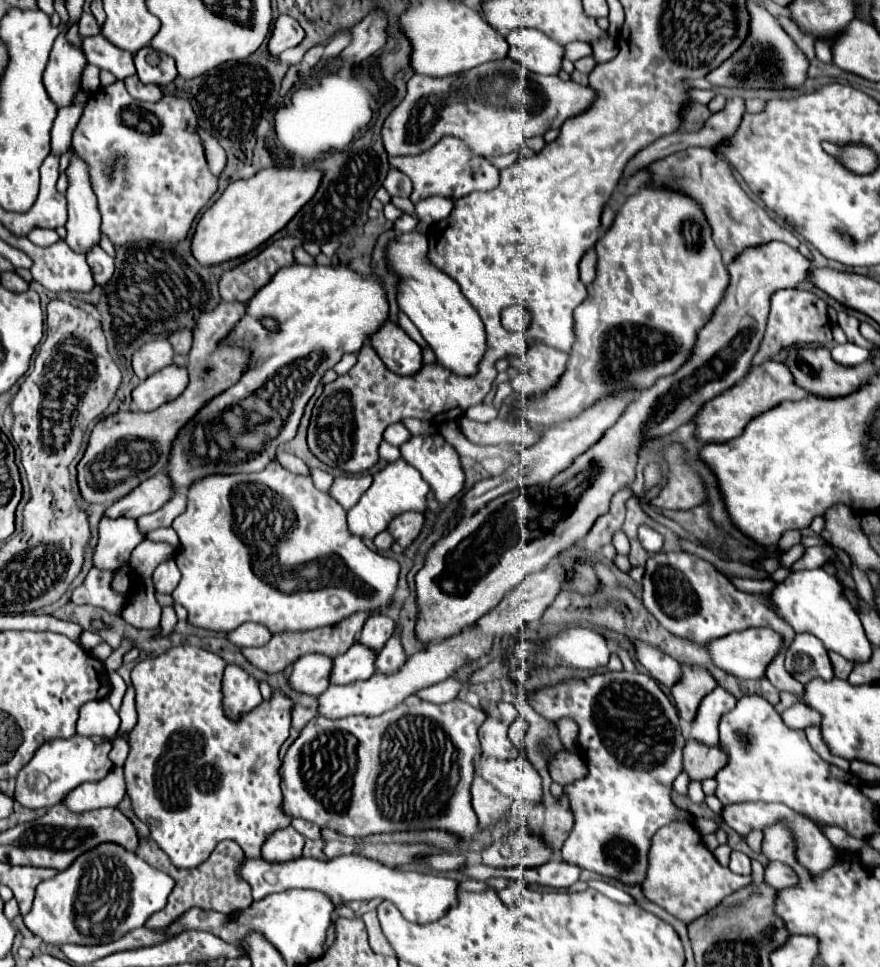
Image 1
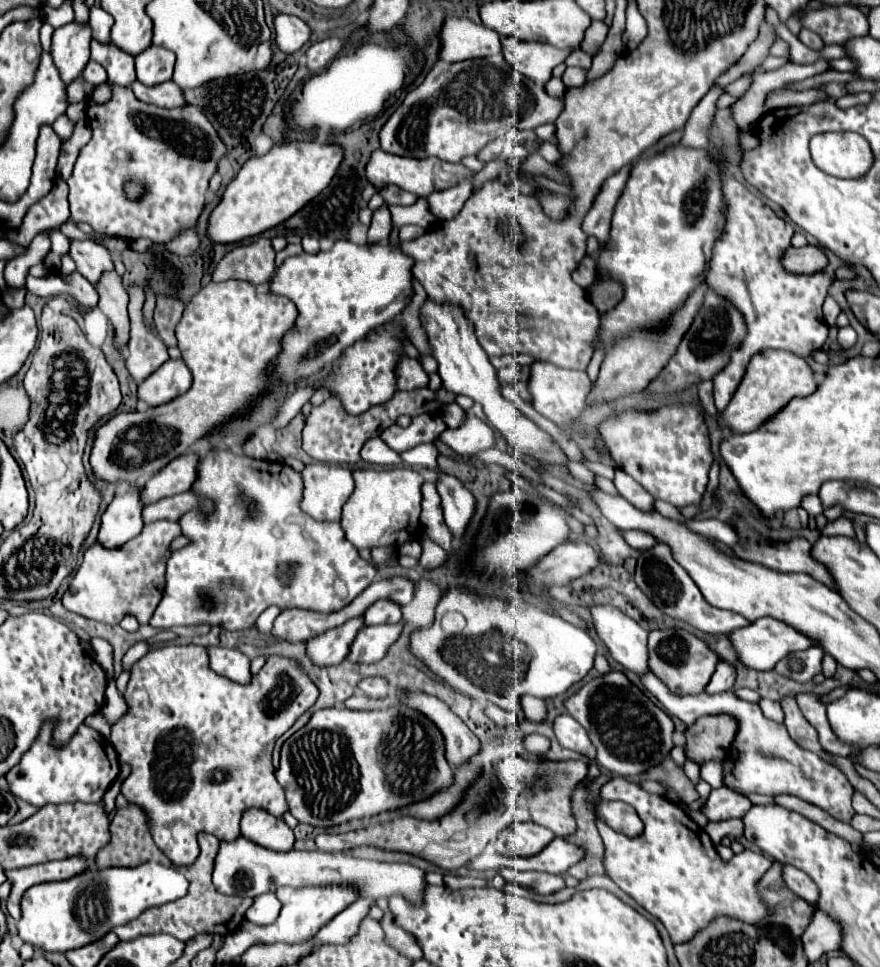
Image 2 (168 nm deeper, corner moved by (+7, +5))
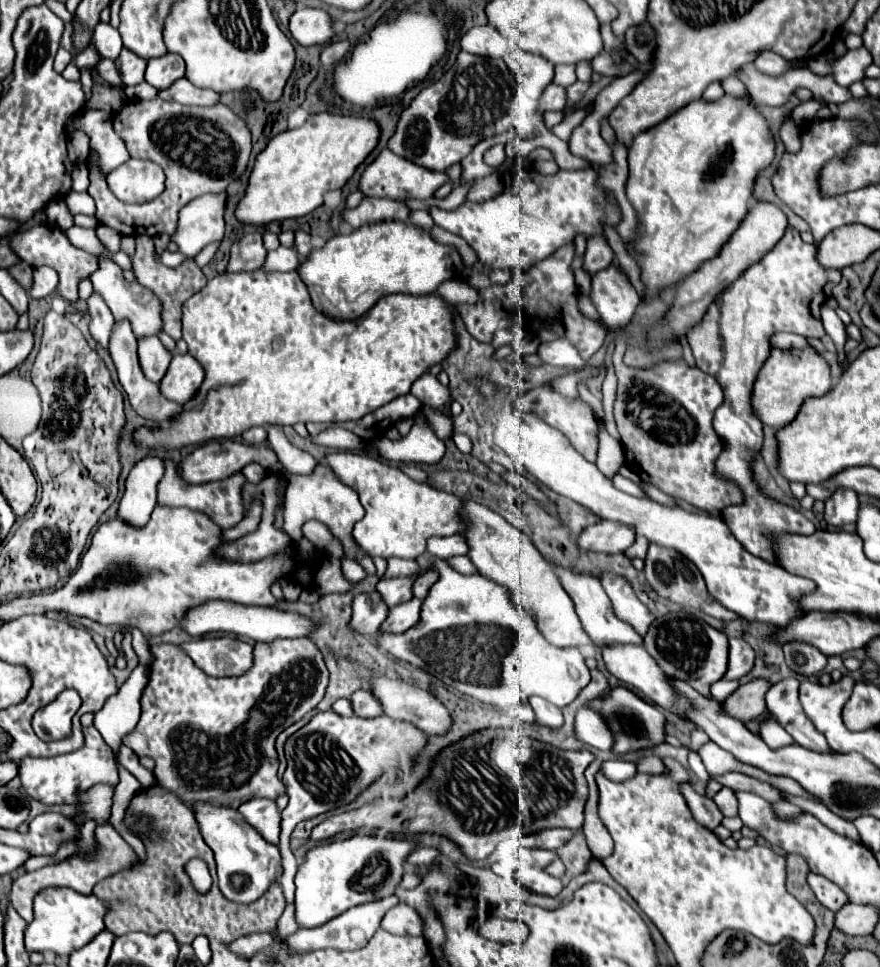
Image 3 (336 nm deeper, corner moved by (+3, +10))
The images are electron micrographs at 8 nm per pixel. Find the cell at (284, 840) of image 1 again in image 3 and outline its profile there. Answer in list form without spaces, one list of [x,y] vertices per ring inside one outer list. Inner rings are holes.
[[[254,798],[244,802],[240,808],[242,816],[248,824],[252,824],[270,844],[278,844],[280,840],[280,810],[274,800]]]

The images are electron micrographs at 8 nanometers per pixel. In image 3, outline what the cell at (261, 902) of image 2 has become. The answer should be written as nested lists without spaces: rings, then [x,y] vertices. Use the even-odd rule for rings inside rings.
[[[318,712],[304,728],[292,734],[286,742],[288,768],[284,772],[284,786],[290,798],[288,806],[282,810],[282,834],[280,852],[283,874],[279,880],[286,904],[294,902],[294,876],[298,870],[295,856],[290,850],[290,836],[298,822],[314,818],[318,814],[330,812],[336,806],[352,802],[366,786],[386,774],[386,782],[396,776],[396,770],[412,764],[414,758],[426,746],[426,734],[412,724],[394,722],[388,716],[378,716],[372,720],[362,720],[358,716],[338,716],[336,712]]]

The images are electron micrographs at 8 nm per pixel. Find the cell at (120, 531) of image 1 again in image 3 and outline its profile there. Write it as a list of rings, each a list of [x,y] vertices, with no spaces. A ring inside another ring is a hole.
[[[144,456],[126,478],[126,490],[118,506],[118,518],[130,526],[142,526],[156,506],[156,484],[162,478],[162,460]]]

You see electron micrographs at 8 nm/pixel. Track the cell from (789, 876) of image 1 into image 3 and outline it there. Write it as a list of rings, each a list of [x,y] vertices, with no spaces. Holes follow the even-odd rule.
[[[810,874],[808,884],[814,890],[820,904],[824,904],[832,912],[838,912],[844,904],[848,904],[848,896],[844,894],[844,890],[838,888],[836,884],[832,884],[830,880],[826,880],[826,878],[818,876],[818,874]]]

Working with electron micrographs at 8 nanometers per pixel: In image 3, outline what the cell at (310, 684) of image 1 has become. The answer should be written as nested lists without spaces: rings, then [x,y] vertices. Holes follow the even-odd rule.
[[[372,590],[372,592],[362,592],[354,596],[350,626],[356,632],[364,636],[376,634],[386,618],[388,618],[388,606],[384,598],[380,596],[380,592]]]

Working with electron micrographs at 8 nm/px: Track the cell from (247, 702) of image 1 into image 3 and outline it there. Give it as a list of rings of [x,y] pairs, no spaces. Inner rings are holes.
[[[206,638],[180,644],[192,662],[208,676],[240,676],[250,668],[252,644],[234,638]]]

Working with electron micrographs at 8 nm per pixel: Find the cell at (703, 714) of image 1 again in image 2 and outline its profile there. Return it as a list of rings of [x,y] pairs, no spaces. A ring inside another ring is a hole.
[[[720,661],[710,683],[706,685],[706,693],[714,695],[714,693],[732,691],[732,685],[734,685],[734,669],[726,661]]]

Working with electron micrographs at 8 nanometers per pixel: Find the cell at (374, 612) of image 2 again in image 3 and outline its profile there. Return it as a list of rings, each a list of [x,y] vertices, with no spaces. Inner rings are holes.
[[[418,574],[402,576],[402,578],[382,578],[376,588],[378,588],[378,592],[382,592],[382,598],[392,608],[394,604],[402,604],[402,602],[408,602],[410,598],[414,598],[412,584],[416,578],[418,578]]]

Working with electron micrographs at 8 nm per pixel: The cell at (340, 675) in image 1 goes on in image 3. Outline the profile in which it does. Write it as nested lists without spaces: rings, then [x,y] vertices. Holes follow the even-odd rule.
[[[412,598],[408,602],[402,602],[398,606],[394,606],[390,610],[390,616],[386,618],[386,624],[382,624],[382,632],[388,630],[388,632],[406,632],[408,628],[412,628],[418,620],[420,620],[420,606],[422,606],[422,600],[418,598]]]

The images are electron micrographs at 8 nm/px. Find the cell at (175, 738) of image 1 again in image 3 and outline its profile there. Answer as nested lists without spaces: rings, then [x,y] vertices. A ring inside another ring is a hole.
[[[280,638],[280,640],[272,640],[268,644],[256,642],[254,644],[254,662],[252,666],[246,670],[246,674],[242,676],[232,676],[232,678],[212,678],[206,676],[200,668],[194,666],[194,662],[174,644],[160,644],[160,646],[152,646],[152,654],[154,654],[154,664],[150,666],[150,678],[148,684],[142,692],[142,718],[136,726],[134,732],[130,732],[124,738],[124,746],[132,748],[136,752],[136,756],[148,756],[156,762],[156,770],[154,776],[158,780],[158,784],[162,784],[166,790],[178,794],[186,804],[192,804],[196,800],[206,800],[212,804],[220,804],[220,806],[230,806],[230,808],[238,808],[242,802],[250,800],[250,798],[270,798],[274,800],[276,796],[284,794],[284,784],[278,778],[278,756],[276,756],[276,738],[278,734],[292,726],[294,722],[302,720],[304,714],[308,714],[310,710],[314,710],[318,706],[318,702],[324,698],[326,686],[328,686],[328,668],[324,664],[322,652],[318,650],[318,646],[312,640],[290,640],[290,638]]]

